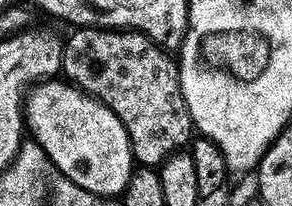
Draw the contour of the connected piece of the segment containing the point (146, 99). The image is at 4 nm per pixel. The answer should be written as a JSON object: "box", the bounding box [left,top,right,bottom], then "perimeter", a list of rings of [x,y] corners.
{"box":[62,29,196,170],"perimeter":[[[80,29],[71,32],[69,41],[65,42],[62,51],[62,73],[65,80],[73,85],[75,88],[82,90],[88,96],[94,98],[102,105],[106,105],[119,117],[120,122],[124,123],[127,128],[128,135],[131,139],[131,147],[134,149],[134,159],[139,166],[157,170],[163,165],[172,155],[183,152],[191,144],[192,138],[195,136],[196,130],[194,128],[194,120],[188,111],[188,107],[184,103],[184,95],[182,94],[182,84],[178,81],[178,74],[176,72],[176,65],[170,62],[171,54],[167,50],[162,49],[159,45],[153,45],[143,33],[123,33],[112,29]]]}

